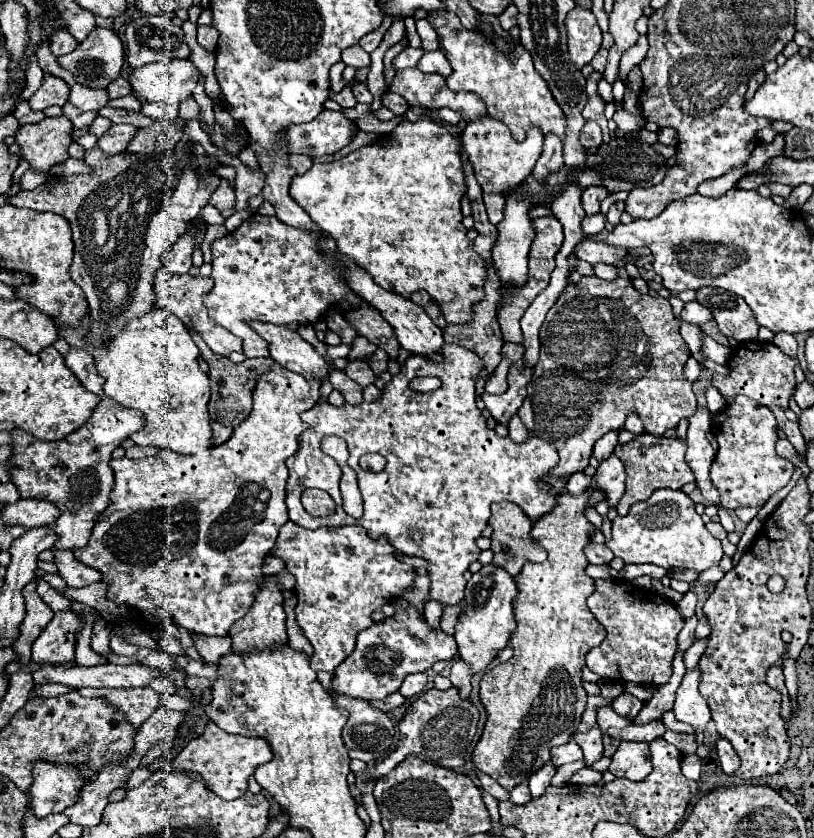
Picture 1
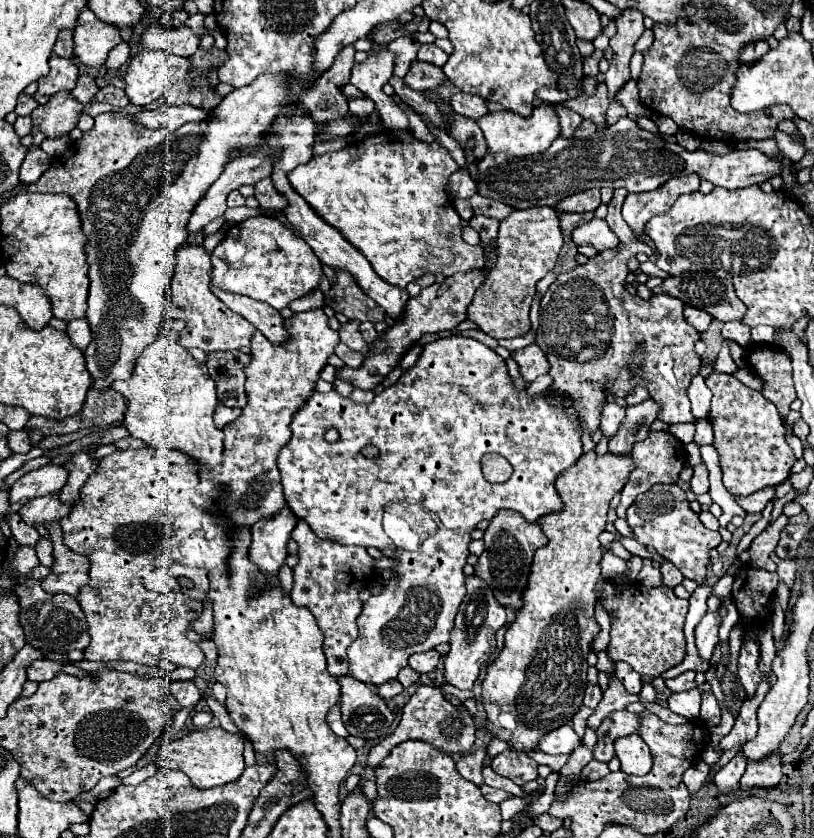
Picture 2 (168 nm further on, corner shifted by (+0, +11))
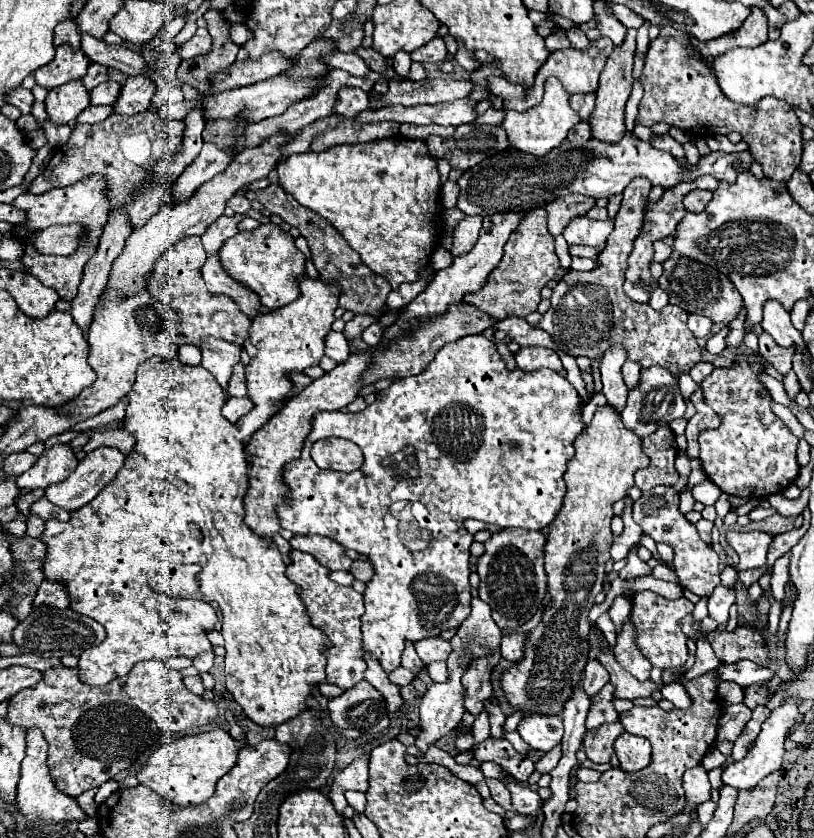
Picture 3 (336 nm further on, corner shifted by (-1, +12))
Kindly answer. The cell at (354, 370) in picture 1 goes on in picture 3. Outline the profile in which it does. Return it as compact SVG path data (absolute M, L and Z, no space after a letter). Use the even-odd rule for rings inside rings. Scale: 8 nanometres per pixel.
M331 331L329 337L325 337L325 353L335 359L337 363L343 363L349 359L349 343L343 333Z

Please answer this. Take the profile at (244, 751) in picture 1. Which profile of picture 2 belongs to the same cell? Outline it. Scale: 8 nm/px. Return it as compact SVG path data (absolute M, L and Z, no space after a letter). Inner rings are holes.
M204 728L204 730L194 730L184 738L163 742L158 751L156 764L158 768L164 768L164 770L184 772L190 778L194 788L206 790L206 788L234 782L242 774L244 770L242 750L244 750L242 736L228 734L222 728Z

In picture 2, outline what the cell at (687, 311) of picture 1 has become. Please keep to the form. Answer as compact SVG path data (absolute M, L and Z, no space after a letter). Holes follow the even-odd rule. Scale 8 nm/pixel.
M626 188L614 190L606 216L608 226L620 240L618 248L598 252L598 256L584 266L560 274L540 302L536 344L546 352L550 362L548 374L554 378L550 388L570 394L580 414L580 424L586 424L590 434L594 434L600 424L600 412L606 402L604 390L624 398L638 384L646 386L650 396L662 406L660 420L666 424L694 422L686 388L702 364L700 356L694 352L694 344L700 340L696 330L706 332L712 322L712 316L704 310L692 306L684 308L684 304L672 296L660 294L660 298L646 302L624 288L628 260L638 252L652 250L648 244L636 240L622 218L626 194Z

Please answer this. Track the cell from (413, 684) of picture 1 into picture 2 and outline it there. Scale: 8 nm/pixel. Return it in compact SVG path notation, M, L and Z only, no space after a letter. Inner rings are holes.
M434 648L426 650L426 652L416 652L416 654L410 656L410 666L414 670L418 670L420 674L428 674L428 672L432 672L438 666L440 658L442 658L442 654L436 652Z

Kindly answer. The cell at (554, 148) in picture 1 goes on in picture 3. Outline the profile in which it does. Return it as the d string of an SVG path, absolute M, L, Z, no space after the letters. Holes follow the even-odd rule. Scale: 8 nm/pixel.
M595 93L593 95L573 95L569 99L569 105L573 111L579 113L581 121L589 121L589 117L593 113L593 105L595 105Z

